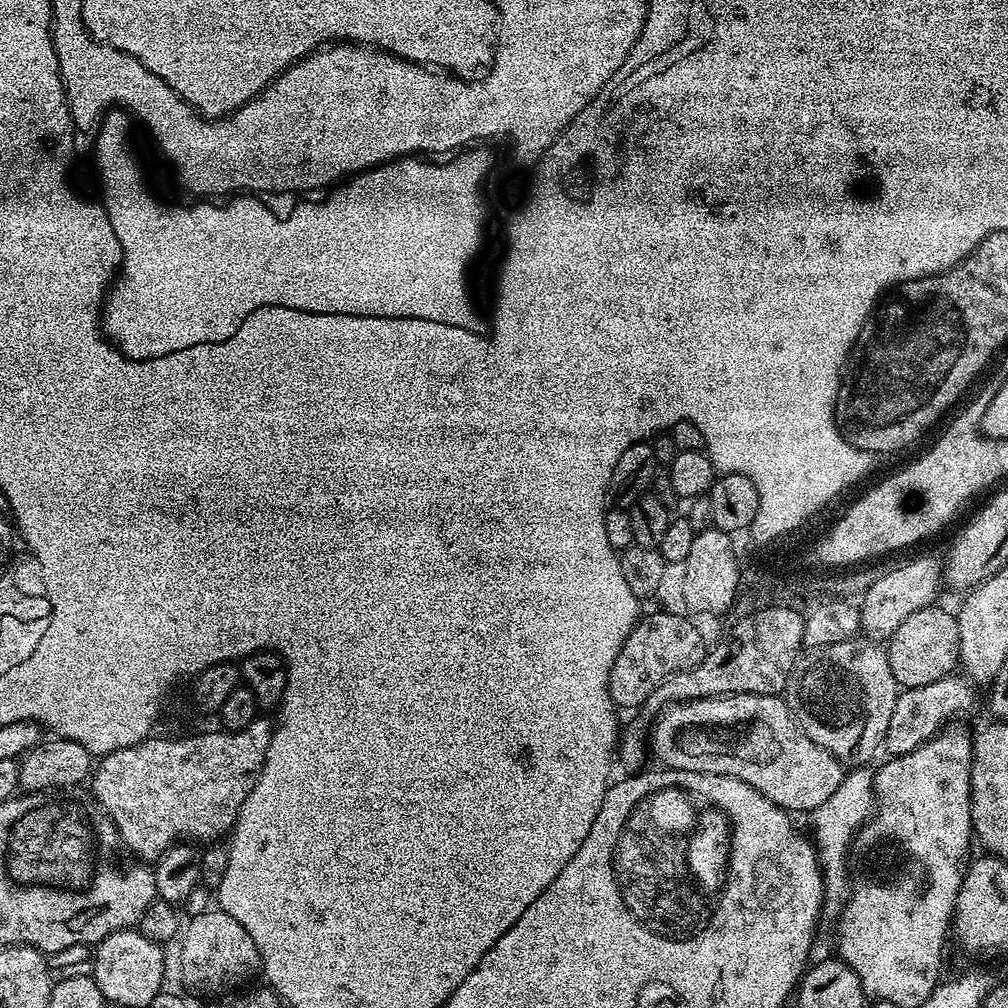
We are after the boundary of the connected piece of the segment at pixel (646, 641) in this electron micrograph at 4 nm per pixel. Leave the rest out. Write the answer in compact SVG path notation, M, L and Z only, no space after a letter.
M652 612L641 615L636 625L630 630L618 658L614 660L614 666L610 670L608 679L608 693L617 709L636 708L639 704L648 704L651 701L654 690L666 678L670 678L675 672L685 672L702 662L706 651L704 636L700 628L687 615L679 616L676 612Z

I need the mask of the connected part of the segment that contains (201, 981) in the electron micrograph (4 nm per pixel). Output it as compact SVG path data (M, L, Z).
M219 908L191 917L181 931L181 938L182 978L187 989L222 994L261 969L260 955L250 934Z

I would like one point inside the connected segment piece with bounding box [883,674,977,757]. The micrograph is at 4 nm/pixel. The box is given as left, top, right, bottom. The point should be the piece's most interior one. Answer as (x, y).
(920, 713)

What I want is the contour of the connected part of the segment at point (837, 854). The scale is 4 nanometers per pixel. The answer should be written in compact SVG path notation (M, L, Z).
M856 766L845 775L843 782L838 786L838 790L834 790L834 794L830 794L830 798L826 798L826 802L822 802L822 806L818 806L815 812L811 813L812 832L816 850L820 858L820 867L824 874L825 881L840 880L844 876L844 855L848 852L852 840L857 839L858 833L868 823L874 812L874 772L868 766Z

